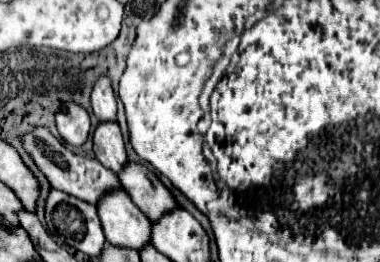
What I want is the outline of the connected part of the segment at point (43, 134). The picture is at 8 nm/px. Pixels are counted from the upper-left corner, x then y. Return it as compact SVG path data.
M33 128L31 132L25 132L21 136L23 140L23 148L25 152L33 158L35 166L45 174L45 178L49 180L51 188L61 190L61 192L69 192L71 196L77 196L89 204L97 204L99 198L113 188L121 188L117 176L103 168L103 164L99 164L99 160L95 158L83 158L73 154L71 150L67 150L61 140L57 140L47 128Z

